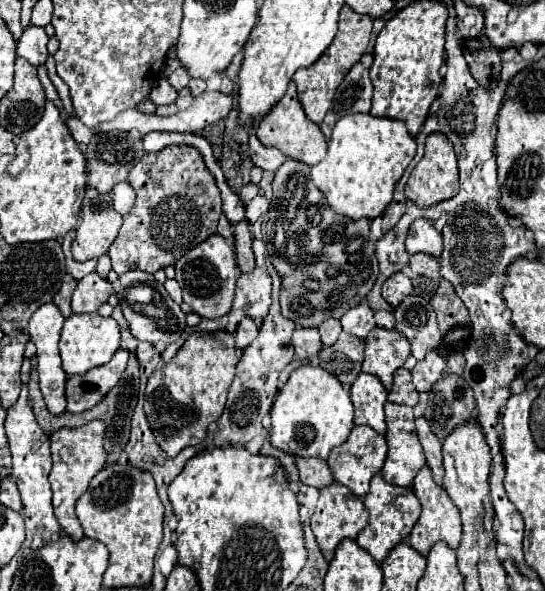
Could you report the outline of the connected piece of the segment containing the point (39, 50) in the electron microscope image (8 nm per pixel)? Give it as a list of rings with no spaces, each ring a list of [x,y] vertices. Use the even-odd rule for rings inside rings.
[[[27,26],[23,30],[21,40],[17,42],[17,54],[27,58],[33,66],[43,66],[49,52],[47,52],[49,36],[39,26]]]

